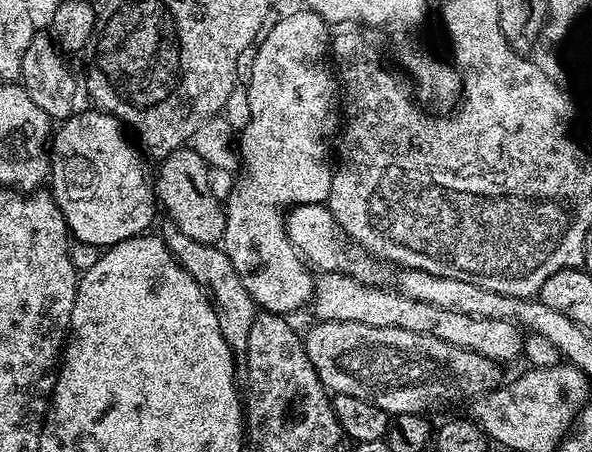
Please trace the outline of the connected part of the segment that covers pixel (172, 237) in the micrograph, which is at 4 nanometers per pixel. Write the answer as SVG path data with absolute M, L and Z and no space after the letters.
M165 222L162 238L164 244L172 250L172 255L183 265L186 273L194 277L194 281L204 288L212 301L212 307L218 317L218 329L222 329L222 337L226 337L226 345L230 345L233 356L244 357L248 353L248 338L250 325L254 325L258 308L256 303L246 293L246 285L242 285L242 277L238 277L234 265L230 265L230 257L225 253L223 246L194 241L194 237L186 237L176 224Z

